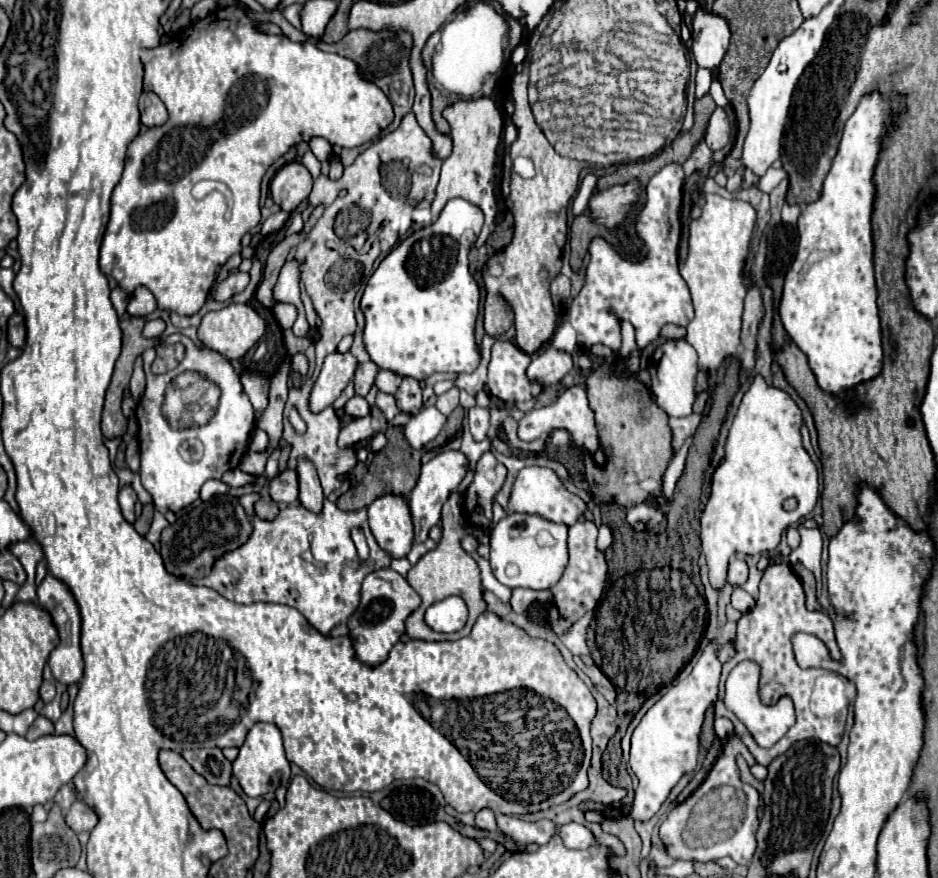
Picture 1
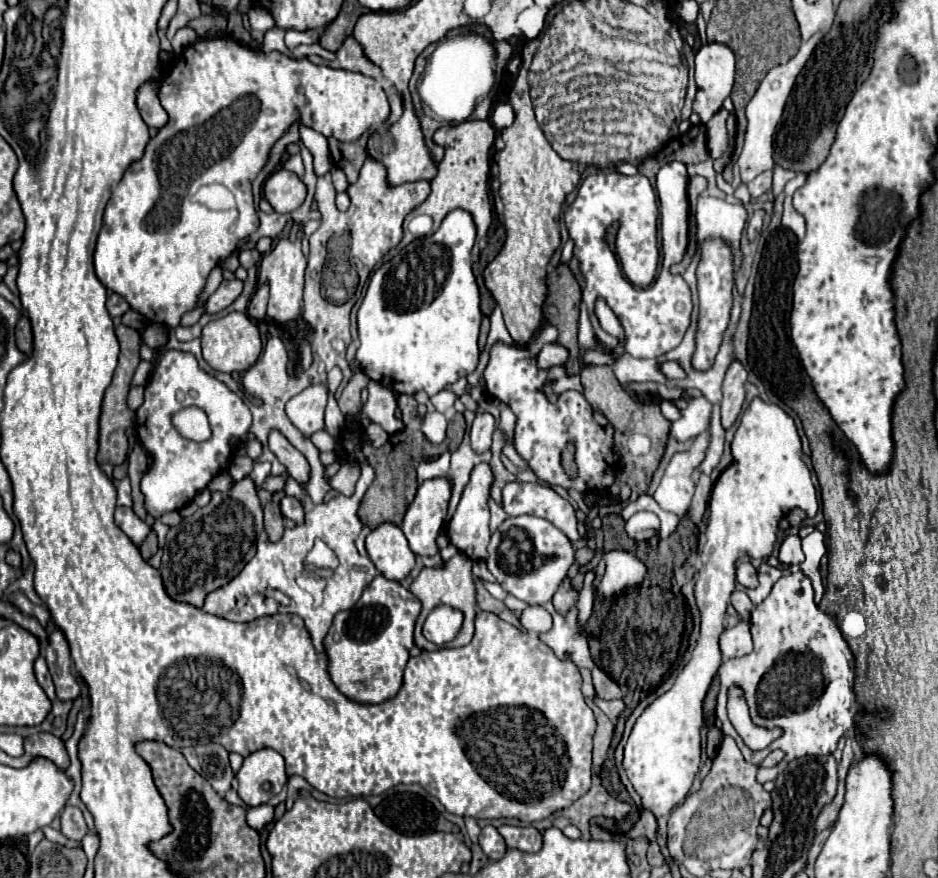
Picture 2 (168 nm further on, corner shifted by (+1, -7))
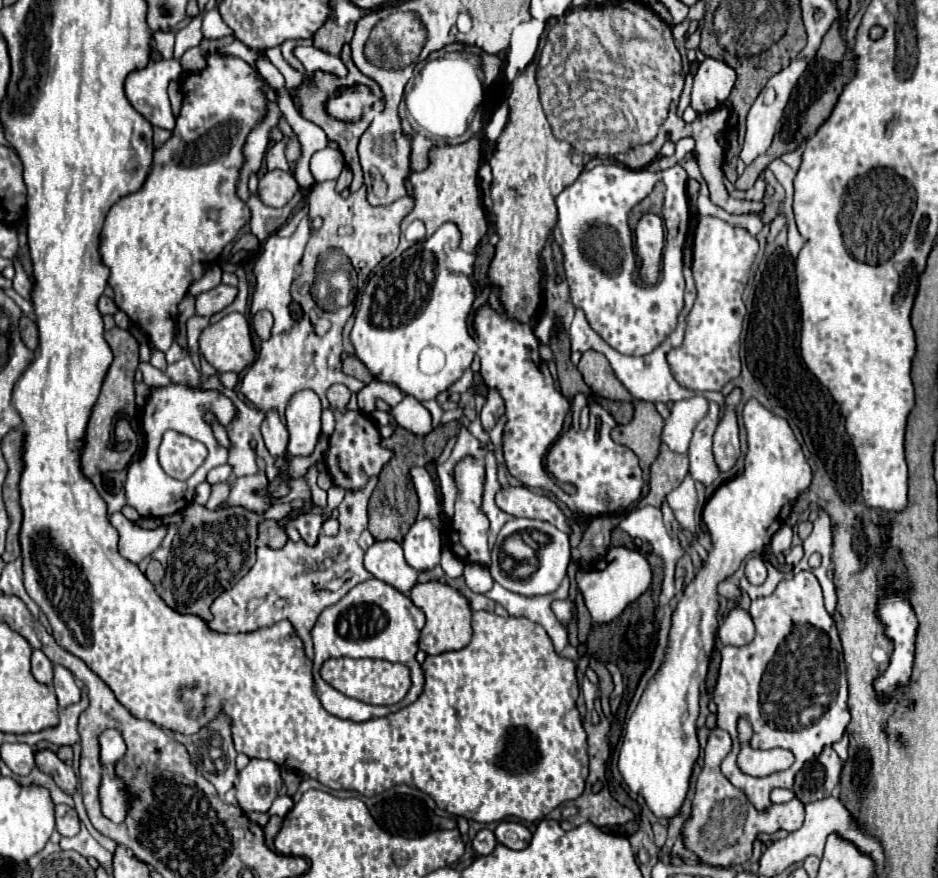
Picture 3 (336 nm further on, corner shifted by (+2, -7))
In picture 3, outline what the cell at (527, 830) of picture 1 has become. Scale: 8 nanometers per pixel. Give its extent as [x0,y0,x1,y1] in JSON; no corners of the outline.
[494,820,532,850]

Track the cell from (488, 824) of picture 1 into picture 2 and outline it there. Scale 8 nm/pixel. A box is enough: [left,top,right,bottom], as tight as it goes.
[479,826,507,860]

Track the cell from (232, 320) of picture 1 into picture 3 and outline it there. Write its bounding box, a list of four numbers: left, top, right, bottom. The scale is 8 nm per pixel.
[200,314,256,374]

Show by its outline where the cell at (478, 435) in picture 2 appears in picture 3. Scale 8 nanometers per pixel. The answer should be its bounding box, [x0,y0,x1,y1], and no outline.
[480,390,504,432]

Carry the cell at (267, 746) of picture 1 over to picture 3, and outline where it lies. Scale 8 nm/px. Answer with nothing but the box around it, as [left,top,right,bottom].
[236,758,282,812]

